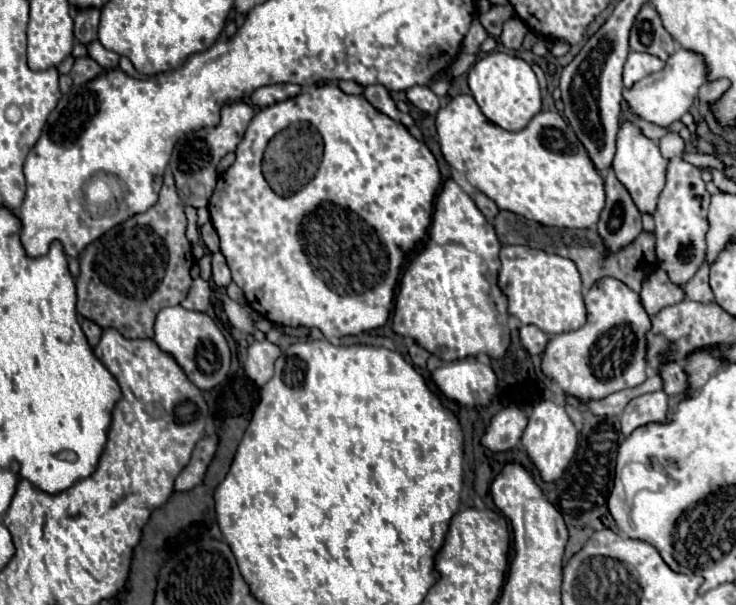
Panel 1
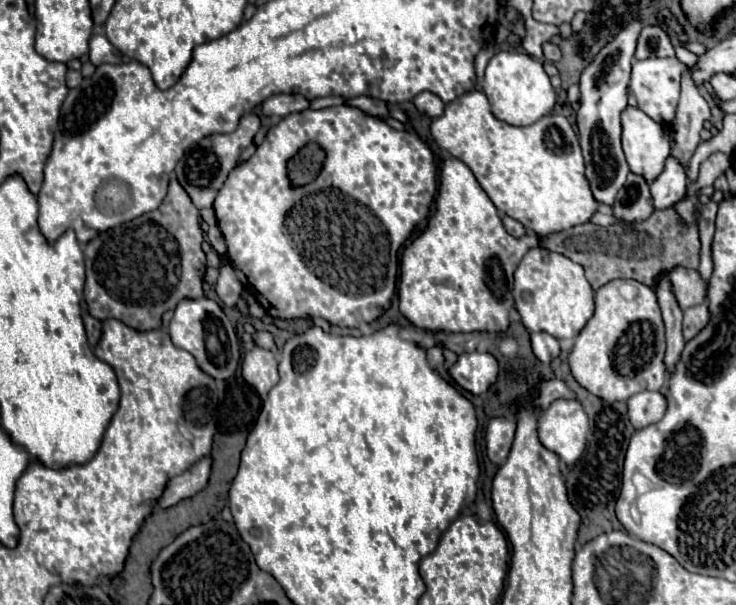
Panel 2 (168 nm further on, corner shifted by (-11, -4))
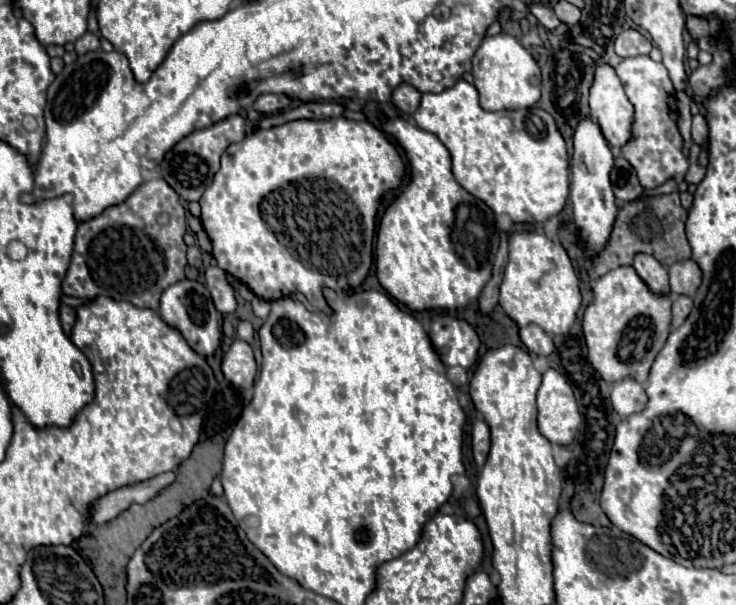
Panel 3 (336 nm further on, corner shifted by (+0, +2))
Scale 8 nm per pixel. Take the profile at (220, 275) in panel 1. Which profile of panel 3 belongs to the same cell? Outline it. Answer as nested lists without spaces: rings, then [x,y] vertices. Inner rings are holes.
[[[212,265],[206,269],[204,277],[206,277],[206,287],[212,295],[216,309],[220,313],[232,313],[236,309],[236,299],[234,299],[234,291],[226,279],[224,269],[220,269],[218,265]]]

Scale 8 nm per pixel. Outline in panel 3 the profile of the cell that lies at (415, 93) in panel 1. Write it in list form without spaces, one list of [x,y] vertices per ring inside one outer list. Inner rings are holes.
[[[406,83],[398,85],[392,93],[392,101],[406,115],[414,115],[414,111],[420,107],[420,97],[422,97],[422,93],[416,87],[406,85]]]

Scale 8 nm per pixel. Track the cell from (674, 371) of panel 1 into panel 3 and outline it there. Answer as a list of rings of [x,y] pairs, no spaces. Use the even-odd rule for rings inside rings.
[[[636,255],[634,257],[634,269],[640,275],[640,279],[648,285],[648,289],[656,295],[670,295],[668,285],[668,271],[664,265],[660,265],[652,255]]]

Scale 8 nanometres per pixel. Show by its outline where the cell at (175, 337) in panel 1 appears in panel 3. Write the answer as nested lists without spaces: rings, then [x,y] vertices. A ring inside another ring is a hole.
[[[180,281],[176,285],[170,285],[160,299],[160,317],[174,329],[180,331],[180,335],[186,339],[186,343],[202,357],[212,357],[222,341],[222,329],[218,323],[218,311],[212,303],[212,297],[208,289],[198,281]]]

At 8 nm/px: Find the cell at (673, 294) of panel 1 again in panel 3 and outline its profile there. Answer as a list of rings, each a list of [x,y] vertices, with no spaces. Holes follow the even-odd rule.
[[[692,259],[674,263],[668,269],[668,273],[670,273],[670,289],[676,295],[694,295],[702,281],[700,267]]]

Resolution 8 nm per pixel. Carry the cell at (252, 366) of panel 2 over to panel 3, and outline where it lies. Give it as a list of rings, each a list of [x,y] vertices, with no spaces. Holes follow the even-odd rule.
[[[234,341],[222,359],[224,377],[238,389],[250,391],[258,373],[258,363],[254,359],[254,351],[244,341]]]

